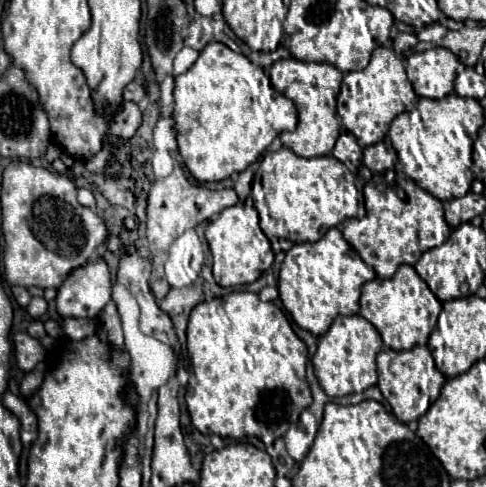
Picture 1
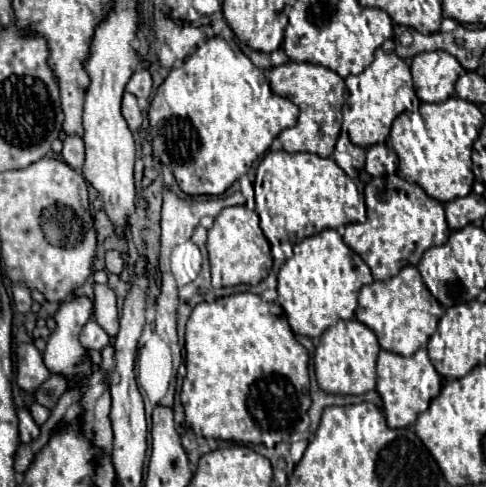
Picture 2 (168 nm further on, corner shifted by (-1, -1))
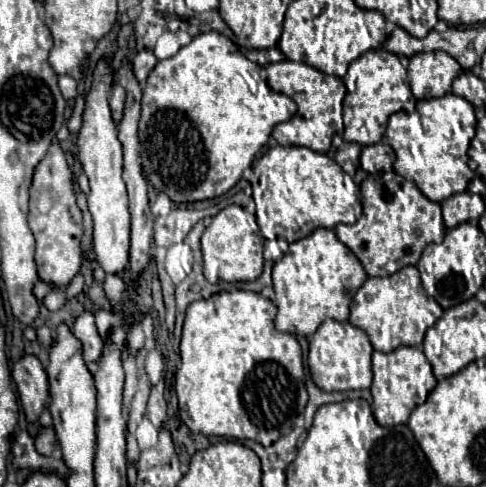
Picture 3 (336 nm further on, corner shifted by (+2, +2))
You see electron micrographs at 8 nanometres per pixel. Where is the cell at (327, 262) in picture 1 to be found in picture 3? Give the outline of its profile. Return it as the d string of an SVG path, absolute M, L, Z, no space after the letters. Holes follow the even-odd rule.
M319 228L313 234L309 234L303 240L297 240L289 244L287 254L273 266L273 288L275 288L275 306L277 306L277 318L275 318L275 328L281 332L289 334L299 334L299 336L313 336L319 324L327 318L345 322L349 318L349 304L359 290L359 286L367 280L367 274L359 260L343 246L333 230Z

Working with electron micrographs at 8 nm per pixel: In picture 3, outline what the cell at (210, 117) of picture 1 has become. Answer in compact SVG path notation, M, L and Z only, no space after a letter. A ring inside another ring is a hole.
M215 30L195 36L173 58L157 62L143 90L139 120L141 166L153 188L177 204L187 204L217 198L241 180L243 172L253 164L255 154L269 142L273 128L295 114L295 102L271 90L259 72L261 66L247 60L227 36Z

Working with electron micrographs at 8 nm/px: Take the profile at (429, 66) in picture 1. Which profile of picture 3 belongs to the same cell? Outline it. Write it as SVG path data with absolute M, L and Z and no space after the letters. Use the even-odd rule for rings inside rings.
M443 50L415 54L407 66L409 84L417 100L445 96L451 92L451 84L459 72L457 60Z

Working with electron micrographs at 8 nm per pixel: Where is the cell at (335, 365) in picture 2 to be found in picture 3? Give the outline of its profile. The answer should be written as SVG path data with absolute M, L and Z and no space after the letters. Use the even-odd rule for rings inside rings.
M325 320L309 342L307 364L309 364L313 382L321 390L327 390L327 392L361 390L361 388L369 388L371 380L373 380L371 354L373 354L373 348L371 348L369 336L361 328L357 328L349 322Z

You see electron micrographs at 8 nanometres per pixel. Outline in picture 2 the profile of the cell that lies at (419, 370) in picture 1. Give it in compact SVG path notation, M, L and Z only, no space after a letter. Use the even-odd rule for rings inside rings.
M418 349L412 357L402 357L390 351L380 351L376 362L377 384L376 391L384 401L386 421L392 429L412 425L416 417L428 409L430 401L442 389L442 377L434 369L426 349Z

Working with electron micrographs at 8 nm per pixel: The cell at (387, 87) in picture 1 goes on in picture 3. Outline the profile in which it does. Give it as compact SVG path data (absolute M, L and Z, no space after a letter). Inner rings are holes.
M369 50L367 54L359 56L355 62L351 62L347 76L345 76L347 96L343 100L343 120L345 120L345 142L357 142L361 146L377 144L387 128L387 120L391 114L399 110L415 110L415 96L411 94L407 70L403 68L397 54L391 54L387 50Z

